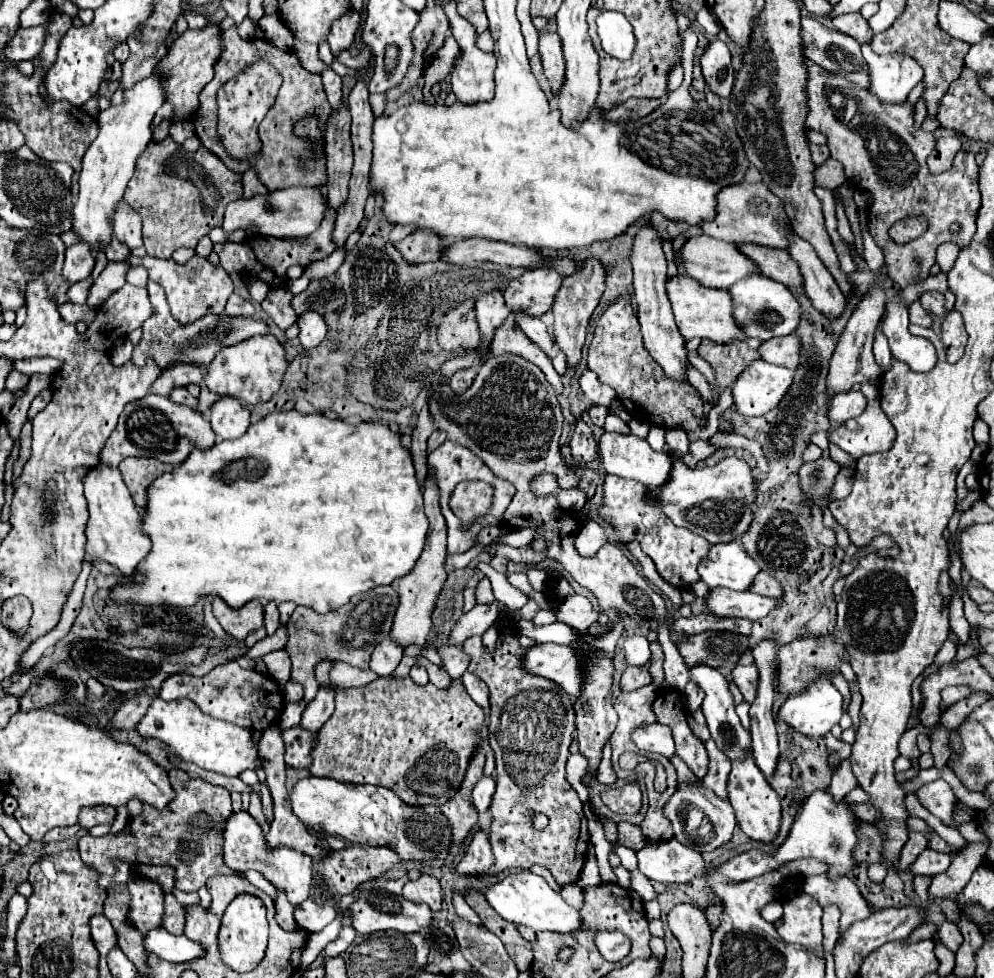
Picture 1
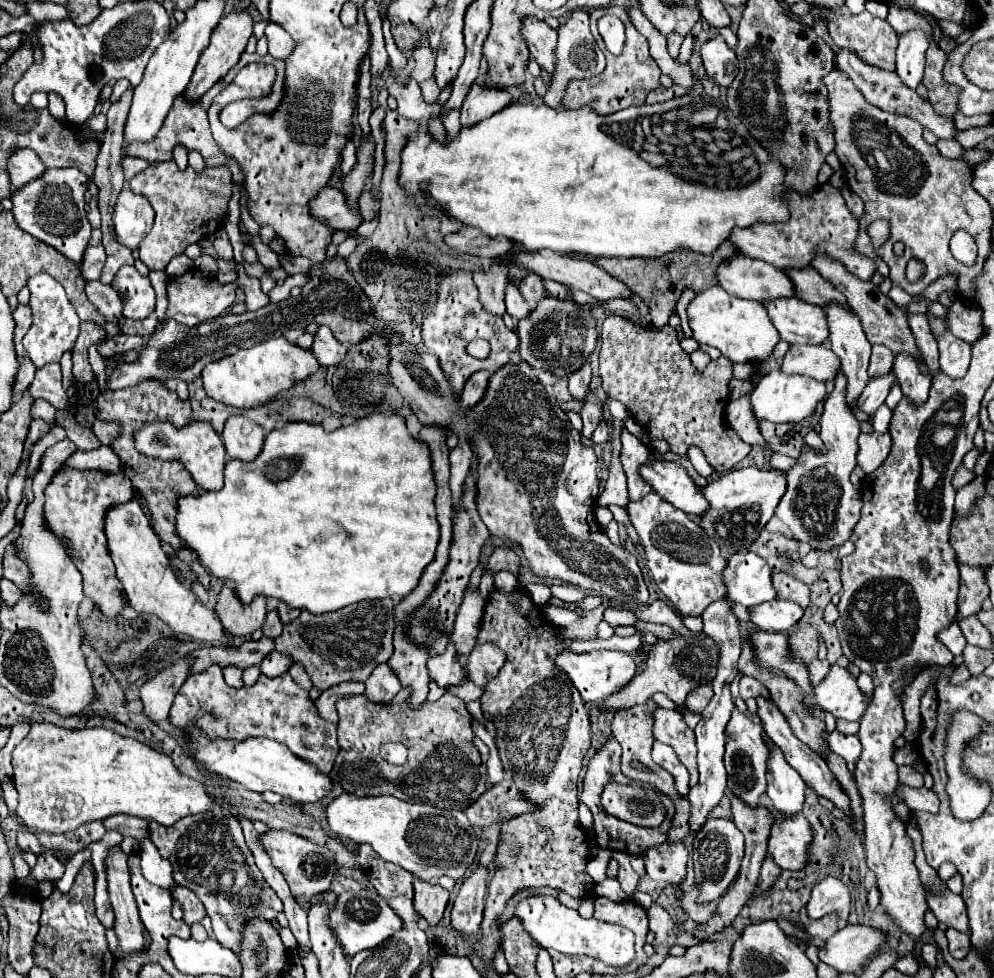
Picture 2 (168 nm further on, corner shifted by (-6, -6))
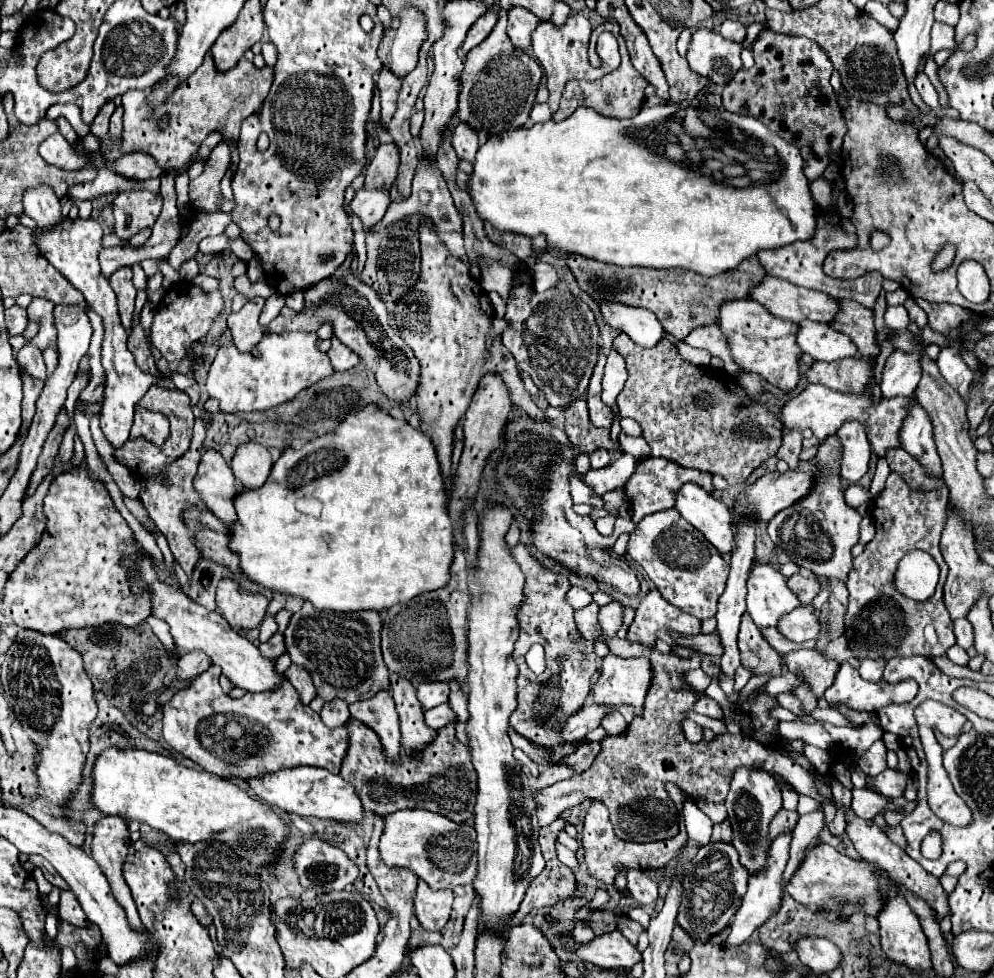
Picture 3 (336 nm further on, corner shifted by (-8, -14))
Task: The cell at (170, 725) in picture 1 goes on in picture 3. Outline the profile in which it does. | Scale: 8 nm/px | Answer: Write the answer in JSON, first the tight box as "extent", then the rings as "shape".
{"extent":[248,767,364,823],"shape":[[[296,767],[282,769],[278,773],[264,775],[264,779],[250,779],[248,785],[268,805],[280,807],[286,813],[296,813],[300,817],[318,817],[318,819],[334,819],[340,823],[362,823],[364,807],[350,783],[346,783],[340,775],[334,775],[326,769],[314,767]]]}

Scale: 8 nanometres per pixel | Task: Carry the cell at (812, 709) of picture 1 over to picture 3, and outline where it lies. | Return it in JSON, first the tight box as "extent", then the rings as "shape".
{"extent":[826,663,918,711],"shape":[[[842,663],[832,687],[826,689],[828,703],[844,703],[856,711],[878,711],[886,705],[908,703],[918,693],[918,683],[914,679],[904,679],[900,683],[888,681],[864,681],[850,663]]]}

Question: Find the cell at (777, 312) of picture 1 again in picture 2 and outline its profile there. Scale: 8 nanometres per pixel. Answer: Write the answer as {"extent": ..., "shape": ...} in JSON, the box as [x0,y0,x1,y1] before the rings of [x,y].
{"extent":[760,297,828,345],"shape":[[[778,297],[760,303],[782,341],[818,345],[828,339],[828,325],[822,307],[810,305],[798,297]]]}

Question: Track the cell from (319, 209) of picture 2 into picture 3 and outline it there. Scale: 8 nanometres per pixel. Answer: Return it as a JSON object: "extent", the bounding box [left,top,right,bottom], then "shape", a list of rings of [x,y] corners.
{"extent":[350,189,390,227],"shape":[[[362,189],[356,193],[354,201],[350,203],[352,211],[362,219],[364,227],[376,225],[384,217],[388,205],[390,205],[390,195],[384,189],[378,189],[378,191],[364,191]]]}

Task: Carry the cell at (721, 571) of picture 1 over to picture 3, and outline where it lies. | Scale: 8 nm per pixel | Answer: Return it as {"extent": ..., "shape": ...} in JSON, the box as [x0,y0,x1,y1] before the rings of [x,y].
{"extent":[748,565,800,627],"shape":[[[754,565],[748,579],[748,613],[756,625],[778,627],[782,615],[800,607],[800,599],[790,587],[780,571],[770,565]]]}

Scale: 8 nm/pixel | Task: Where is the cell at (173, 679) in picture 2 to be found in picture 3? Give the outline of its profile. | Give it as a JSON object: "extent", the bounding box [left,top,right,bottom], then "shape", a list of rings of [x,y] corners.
{"extent":[178,651,210,679],"shape":[[[192,651],[180,657],[178,661],[178,677],[180,679],[192,679],[200,673],[204,673],[210,667],[210,659],[208,655],[204,655],[202,651]]]}

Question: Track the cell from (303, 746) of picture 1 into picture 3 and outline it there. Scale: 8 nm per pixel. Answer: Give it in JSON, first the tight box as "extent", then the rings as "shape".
{"extent":[162,665,348,781],"shape":[[[210,665],[210,669],[198,675],[188,689],[176,693],[164,705],[162,709],[164,711],[164,739],[174,751],[198,763],[202,769],[226,779],[244,781],[244,779],[262,777],[266,773],[274,773],[284,767],[290,769],[290,767],[300,767],[300,765],[322,767],[332,773],[340,773],[342,759],[348,751],[346,727],[338,727],[338,729],[326,727],[318,713],[314,713],[308,705],[300,703],[298,693],[290,685],[290,681],[282,683],[282,687],[272,693],[247,692],[240,699],[232,699],[222,691],[218,677],[220,677],[220,667]]]}

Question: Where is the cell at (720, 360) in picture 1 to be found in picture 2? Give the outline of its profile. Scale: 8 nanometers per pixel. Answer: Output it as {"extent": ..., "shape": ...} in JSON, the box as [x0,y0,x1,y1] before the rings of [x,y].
{"extent":[600,315,752,473],"shape":[[[622,315],[606,317],[600,339],[602,387],[608,395],[628,407],[630,415],[648,429],[650,439],[668,441],[670,451],[676,455],[686,455],[690,445],[698,445],[710,467],[718,473],[730,471],[750,453],[752,447],[736,433],[728,431],[724,419],[724,407],[728,401],[726,383],[734,375],[732,361],[718,357],[700,373],[692,365],[688,353],[680,349],[676,331],[670,325],[650,331]]]}

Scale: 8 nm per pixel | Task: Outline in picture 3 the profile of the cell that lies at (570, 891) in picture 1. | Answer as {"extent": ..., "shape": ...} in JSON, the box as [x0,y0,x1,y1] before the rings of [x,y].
{"extent":[573,921,595,943],"shape":[[[579,921],[573,930],[573,936],[578,942],[586,943],[591,941],[595,937],[595,934],[591,927]]]}

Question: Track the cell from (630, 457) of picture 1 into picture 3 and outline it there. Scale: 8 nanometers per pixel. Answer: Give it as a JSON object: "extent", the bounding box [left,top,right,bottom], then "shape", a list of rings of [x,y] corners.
{"extent":[676,483,732,553],"shape":[[[686,483],[686,487],[678,491],[676,509],[720,553],[732,551],[732,511],[724,503],[716,501],[700,487],[694,487],[694,483]]]}

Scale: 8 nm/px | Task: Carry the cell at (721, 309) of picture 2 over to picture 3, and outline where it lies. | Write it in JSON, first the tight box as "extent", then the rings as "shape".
{"extent":[718,299,802,391],"shape":[[[742,299],[722,305],[718,325],[720,331],[728,337],[732,357],[740,367],[744,367],[750,373],[762,375],[764,379],[768,379],[770,385],[780,387],[784,391],[792,391],[798,385],[800,381],[798,363],[802,357],[802,349],[796,343],[798,323],[770,315],[770,311],[758,301]]]}

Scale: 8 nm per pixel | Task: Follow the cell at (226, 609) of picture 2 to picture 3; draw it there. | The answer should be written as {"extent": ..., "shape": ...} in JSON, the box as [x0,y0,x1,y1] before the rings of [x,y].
{"extent":[216,577,268,631],"shape":[[[226,577],[218,583],[216,603],[222,609],[224,619],[234,631],[254,629],[262,623],[268,599],[260,593],[244,591],[234,579]]]}

